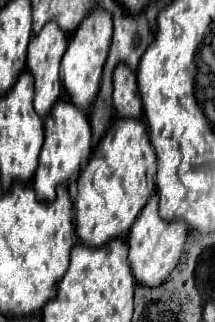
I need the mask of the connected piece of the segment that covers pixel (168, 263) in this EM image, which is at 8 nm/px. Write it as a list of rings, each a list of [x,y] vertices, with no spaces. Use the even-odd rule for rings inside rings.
[[[151,195],[145,209],[139,213],[139,217],[135,219],[127,245],[129,245],[129,265],[131,271],[137,279],[137,283],[145,285],[145,287],[159,287],[163,285],[163,281],[167,281],[167,277],[171,275],[171,271],[177,267],[185,239],[187,239],[187,225],[183,225],[183,221],[163,221],[159,217],[159,197]]]

